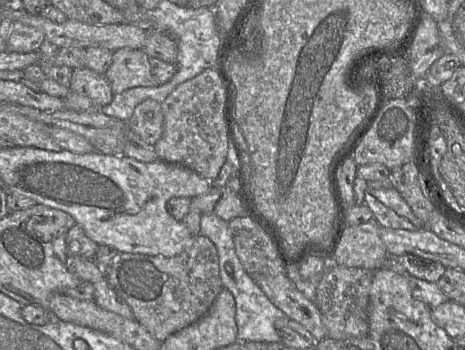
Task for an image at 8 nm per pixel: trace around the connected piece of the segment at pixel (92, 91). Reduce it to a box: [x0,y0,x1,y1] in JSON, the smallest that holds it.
[69,67,114,109]

